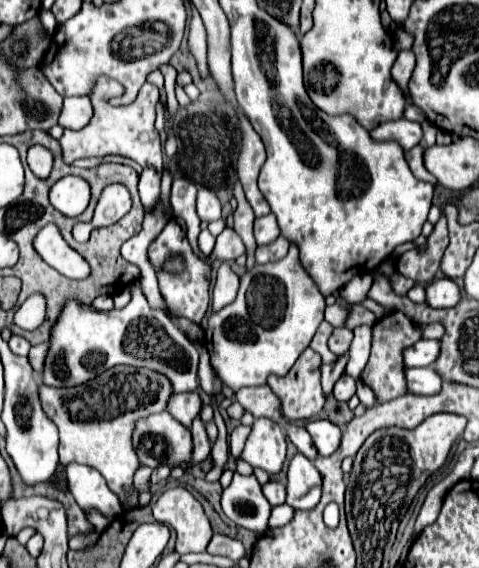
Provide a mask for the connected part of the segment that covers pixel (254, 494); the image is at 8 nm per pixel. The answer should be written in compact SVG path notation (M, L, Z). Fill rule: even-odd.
M234 472L228 488L222 492L222 510L238 526L262 534L268 528L270 504L262 494L262 486L256 476L244 476Z

